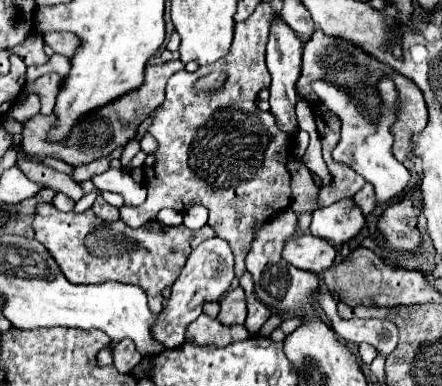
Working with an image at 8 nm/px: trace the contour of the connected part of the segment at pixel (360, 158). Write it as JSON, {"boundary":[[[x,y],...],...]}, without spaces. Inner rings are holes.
{"boundary":[[[383,79],[379,83],[379,93],[383,97],[383,109],[381,109],[381,117],[377,119],[377,123],[371,123],[367,117],[361,115],[361,111],[357,109],[357,105],[347,97],[347,93],[337,87],[337,85],[331,85],[331,83],[325,83],[325,81],[315,81],[313,83],[313,89],[315,93],[319,95],[319,99],[335,113],[339,115],[341,119],[341,141],[339,145],[335,147],[333,155],[339,163],[345,163],[349,165],[351,169],[355,169],[365,181],[369,181],[375,189],[375,199],[383,203],[395,199],[397,195],[403,193],[403,189],[407,187],[409,179],[411,179],[411,173],[405,169],[405,165],[400,163],[393,157],[391,153],[391,145],[393,145],[393,135],[389,131],[389,127],[395,123],[395,115],[397,115],[397,109],[395,109],[395,101],[397,101],[397,91],[395,91],[395,85],[389,81],[389,79]]]}

